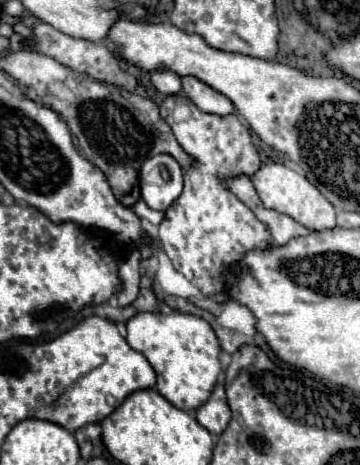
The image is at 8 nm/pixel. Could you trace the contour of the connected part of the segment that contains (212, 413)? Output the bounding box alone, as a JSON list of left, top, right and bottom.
[196,383,230,435]

